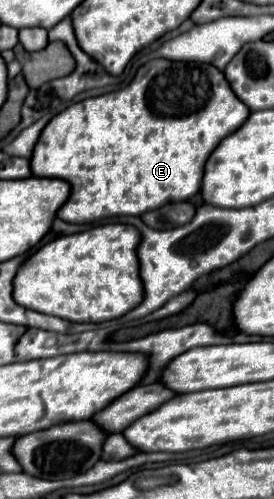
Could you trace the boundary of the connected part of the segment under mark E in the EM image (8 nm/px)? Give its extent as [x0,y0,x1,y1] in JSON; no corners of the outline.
[30,59,250,223]

